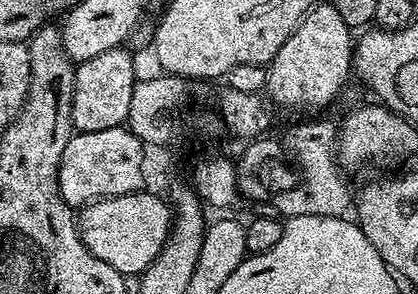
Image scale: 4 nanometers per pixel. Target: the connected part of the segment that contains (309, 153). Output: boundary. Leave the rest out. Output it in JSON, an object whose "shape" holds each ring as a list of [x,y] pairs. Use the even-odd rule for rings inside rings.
{"shape":[[[317,117],[312,119],[315,120],[293,126],[281,137],[282,148],[286,156],[292,161],[292,164],[299,170],[299,175],[302,175],[302,182],[297,185],[284,186],[284,189],[273,197],[271,203],[279,211],[277,213],[284,218],[291,216],[335,216],[342,218],[348,212],[346,211],[348,207],[350,210],[352,206],[353,195],[351,191],[349,193],[349,187],[342,175],[344,172],[340,169],[336,160],[338,124],[335,121],[333,123],[325,119],[317,120]]]}

